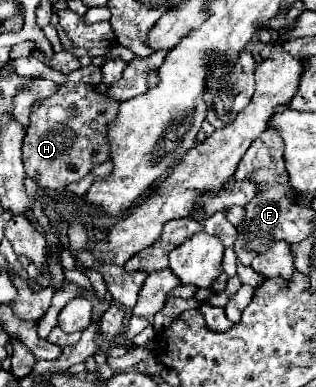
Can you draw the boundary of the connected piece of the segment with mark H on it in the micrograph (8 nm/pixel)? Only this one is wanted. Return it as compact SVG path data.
M64 82L56 94L38 100L32 106L30 126L26 128L22 146L22 162L28 178L44 190L62 190L66 184L84 178L94 166L106 160L108 142L104 132L116 112L118 102L94 92L84 82Z

